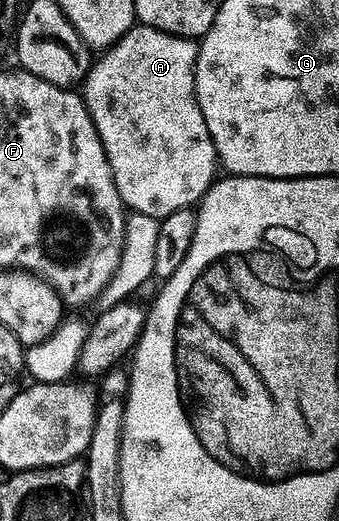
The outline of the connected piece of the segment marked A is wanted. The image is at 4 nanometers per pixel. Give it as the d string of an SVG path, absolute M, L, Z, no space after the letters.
M136 25L127 31L116 43L102 52L103 55L94 60L91 69L87 73L85 82L81 87L81 94L84 103L87 104L87 111L91 115L93 125L99 134L101 145L105 149L105 157L109 161L111 176L115 182L115 188L123 201L124 208L130 209L137 215L148 215L154 219L164 219L169 213L173 213L182 207L191 207L198 204L203 198L208 187L216 182L215 167L217 171L217 156L215 146L209 137L209 129L205 125L205 117L199 108L199 102L195 96L195 58L199 52L196 40L184 39L181 35L170 35L164 31L158 31L156 27L145 27Z

